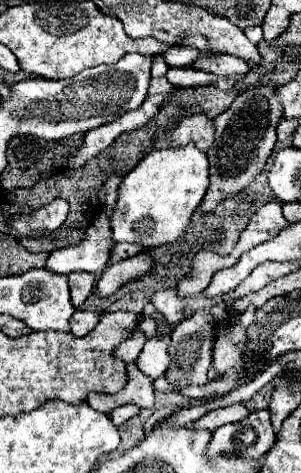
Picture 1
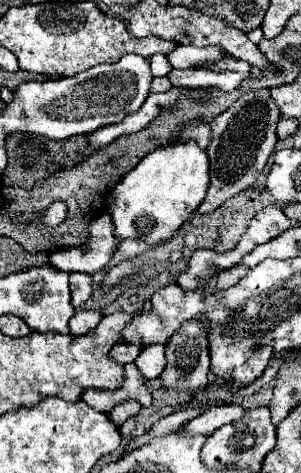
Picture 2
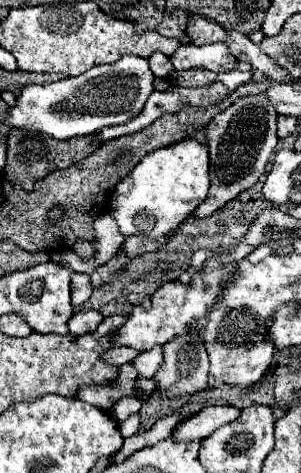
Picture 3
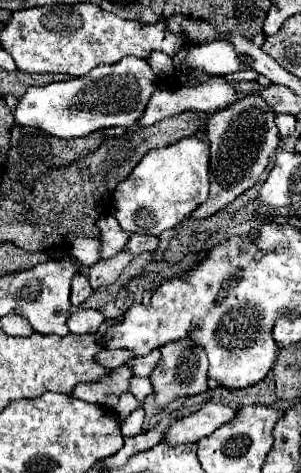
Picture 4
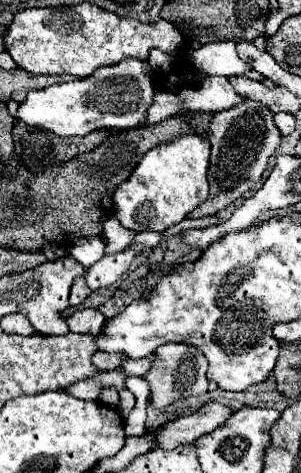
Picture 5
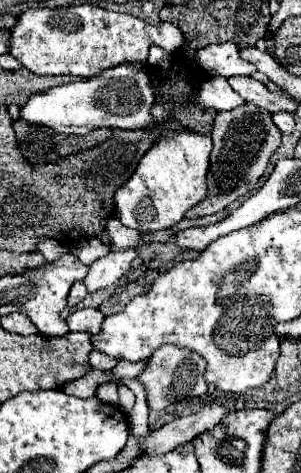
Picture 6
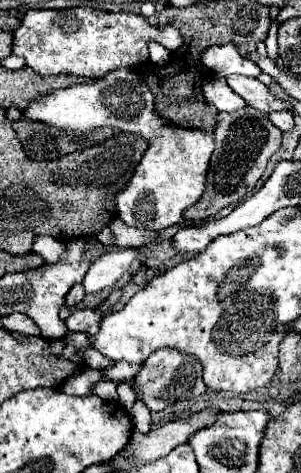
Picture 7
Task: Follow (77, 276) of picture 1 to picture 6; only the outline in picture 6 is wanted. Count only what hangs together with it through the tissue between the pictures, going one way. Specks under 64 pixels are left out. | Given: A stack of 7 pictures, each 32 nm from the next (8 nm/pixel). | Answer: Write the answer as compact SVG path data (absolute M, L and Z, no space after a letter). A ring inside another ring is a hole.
M76 282L76 284L72 286L72 290L70 290L70 296L68 296L68 306L70 306L70 308L78 306L78 304L84 300L84 296L86 296L86 294L88 294L86 286L84 286L82 282Z

